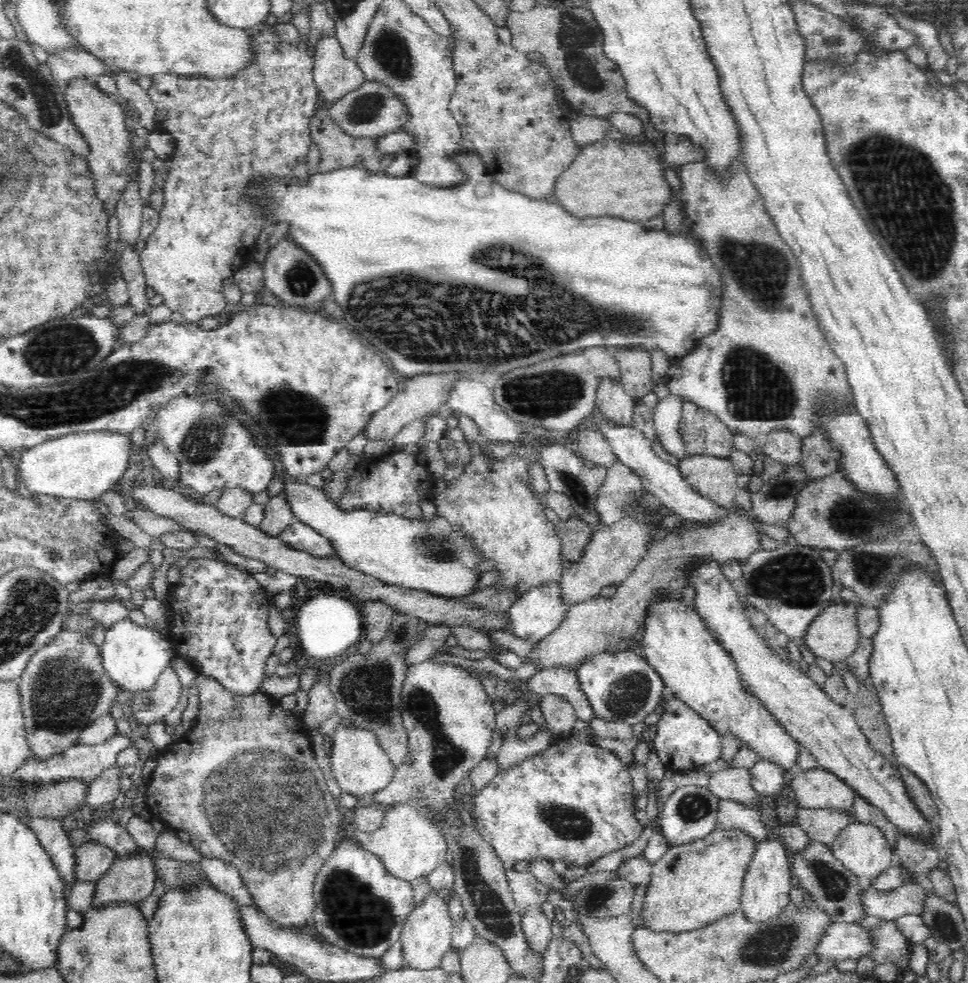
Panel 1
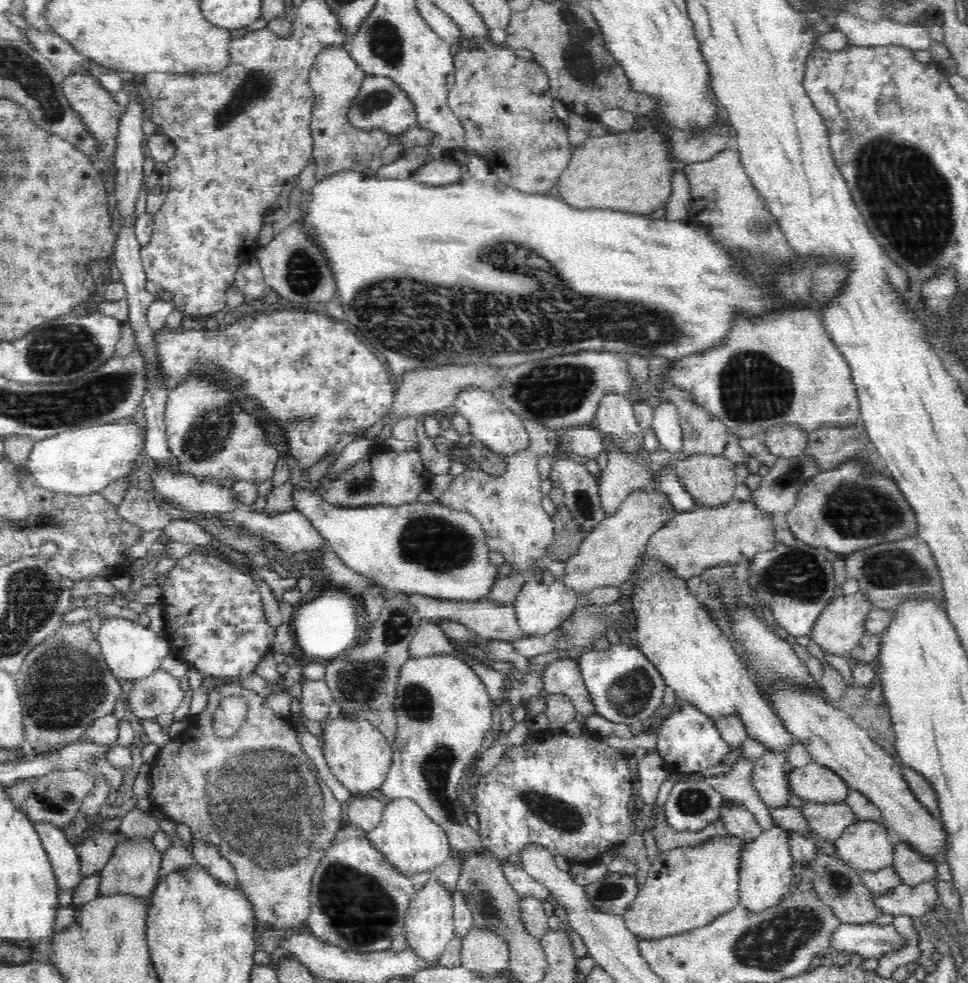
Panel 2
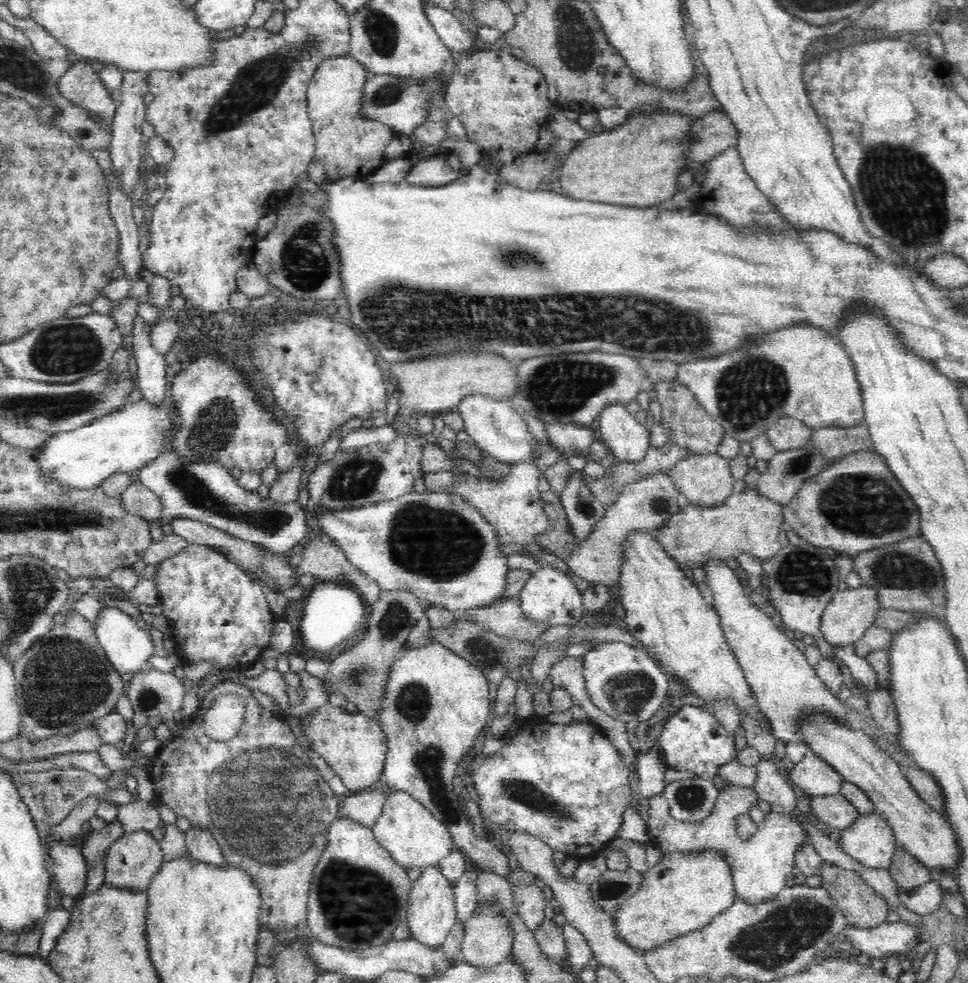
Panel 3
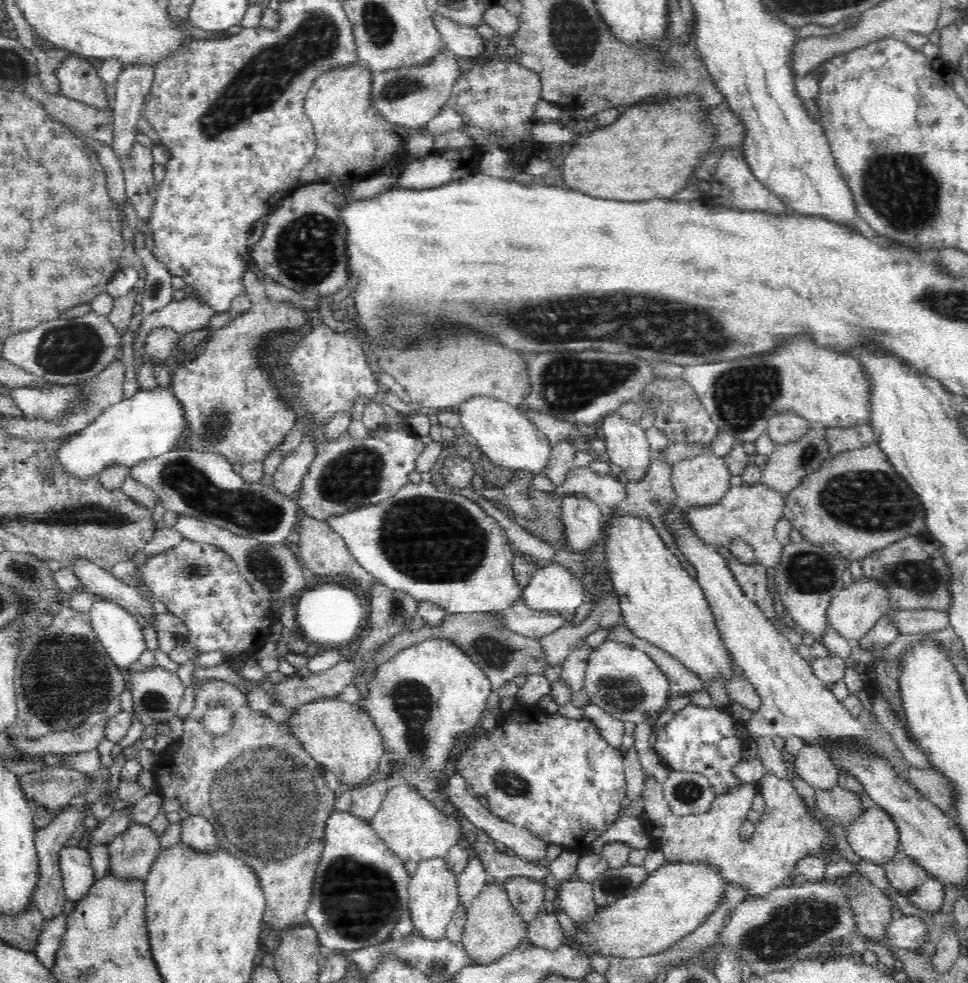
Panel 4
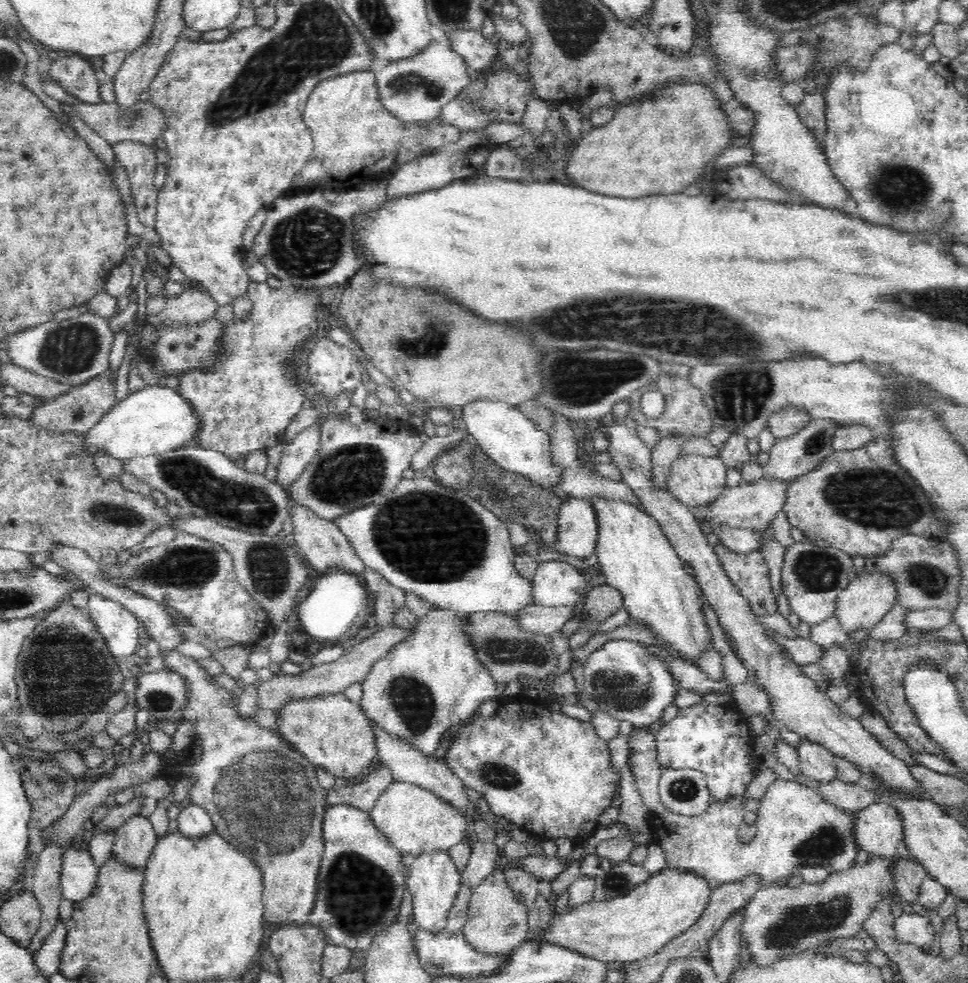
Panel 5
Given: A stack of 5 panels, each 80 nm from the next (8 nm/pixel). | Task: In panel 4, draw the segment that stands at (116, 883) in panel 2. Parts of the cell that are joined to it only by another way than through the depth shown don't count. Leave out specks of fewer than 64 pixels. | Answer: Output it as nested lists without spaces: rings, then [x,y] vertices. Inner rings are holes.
[[[131,824],[109,846],[108,874],[118,878],[146,880],[155,860],[162,854],[159,836],[150,826]]]

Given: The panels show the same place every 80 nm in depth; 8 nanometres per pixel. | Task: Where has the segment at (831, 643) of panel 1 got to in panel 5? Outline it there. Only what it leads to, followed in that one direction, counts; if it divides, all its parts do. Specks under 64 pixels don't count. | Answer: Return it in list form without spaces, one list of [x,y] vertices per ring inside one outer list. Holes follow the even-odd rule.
[[[879,571],[864,572],[854,576],[846,590],[838,594],[833,617],[838,618],[840,627],[851,637],[860,630],[872,630],[896,604],[897,587],[893,580]]]

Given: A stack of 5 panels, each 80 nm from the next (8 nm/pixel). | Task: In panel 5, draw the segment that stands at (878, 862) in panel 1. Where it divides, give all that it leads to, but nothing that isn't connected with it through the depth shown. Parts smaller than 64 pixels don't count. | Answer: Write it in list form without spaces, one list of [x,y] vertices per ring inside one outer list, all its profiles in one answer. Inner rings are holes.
[[[886,801],[863,807],[854,822],[854,838],[868,856],[894,856],[903,844],[901,815]]]

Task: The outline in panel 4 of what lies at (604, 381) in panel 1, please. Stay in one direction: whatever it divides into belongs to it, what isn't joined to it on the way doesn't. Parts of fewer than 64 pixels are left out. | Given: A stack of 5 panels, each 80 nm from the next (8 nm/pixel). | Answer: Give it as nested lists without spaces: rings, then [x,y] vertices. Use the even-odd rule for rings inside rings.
[[[617,410],[606,414],[599,424],[599,437],[606,445],[611,462],[624,468],[629,482],[644,478],[650,465],[650,445],[646,429],[628,421]]]

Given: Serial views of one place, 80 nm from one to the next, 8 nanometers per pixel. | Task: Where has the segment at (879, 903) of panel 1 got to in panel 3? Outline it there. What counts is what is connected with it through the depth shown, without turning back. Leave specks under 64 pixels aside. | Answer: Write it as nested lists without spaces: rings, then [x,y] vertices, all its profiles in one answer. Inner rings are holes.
[[[936,878],[912,889],[900,886],[897,888],[897,894],[900,903],[906,909],[919,915],[930,914],[943,904],[943,888],[938,884]]]

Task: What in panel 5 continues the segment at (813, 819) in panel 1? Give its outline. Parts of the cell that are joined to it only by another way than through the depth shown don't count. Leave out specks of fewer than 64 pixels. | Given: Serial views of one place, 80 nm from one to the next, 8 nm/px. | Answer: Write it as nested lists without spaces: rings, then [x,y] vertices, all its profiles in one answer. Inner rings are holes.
[[[836,777],[832,782],[819,784],[814,789],[818,789],[827,803],[833,803],[838,809],[844,809],[850,814],[871,804],[880,803],[880,797],[872,793],[872,789],[863,781],[858,785],[848,785]]]

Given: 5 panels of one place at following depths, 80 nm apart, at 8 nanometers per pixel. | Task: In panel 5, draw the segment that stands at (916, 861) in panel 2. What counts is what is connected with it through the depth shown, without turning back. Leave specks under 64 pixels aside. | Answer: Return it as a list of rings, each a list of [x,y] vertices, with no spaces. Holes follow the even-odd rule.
[[[898,860],[892,866],[892,875],[897,896],[906,902],[916,902],[927,870],[916,860]]]

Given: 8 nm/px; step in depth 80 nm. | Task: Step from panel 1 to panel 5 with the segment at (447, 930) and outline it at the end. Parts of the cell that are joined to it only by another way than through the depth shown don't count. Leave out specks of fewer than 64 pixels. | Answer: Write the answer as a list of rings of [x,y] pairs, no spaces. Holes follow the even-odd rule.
[[[446,851],[424,852],[414,860],[408,870],[407,891],[412,895],[415,928],[430,933],[442,932],[461,889],[461,873]]]

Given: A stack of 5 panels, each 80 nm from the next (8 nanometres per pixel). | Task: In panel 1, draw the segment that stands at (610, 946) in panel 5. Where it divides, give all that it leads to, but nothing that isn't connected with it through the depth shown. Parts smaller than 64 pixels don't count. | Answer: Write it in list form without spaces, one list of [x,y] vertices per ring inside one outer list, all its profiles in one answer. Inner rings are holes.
[[[716,828],[695,842],[669,848],[652,867],[643,928],[681,933],[708,926],[740,909],[743,881],[757,846],[755,838],[743,830]]]

